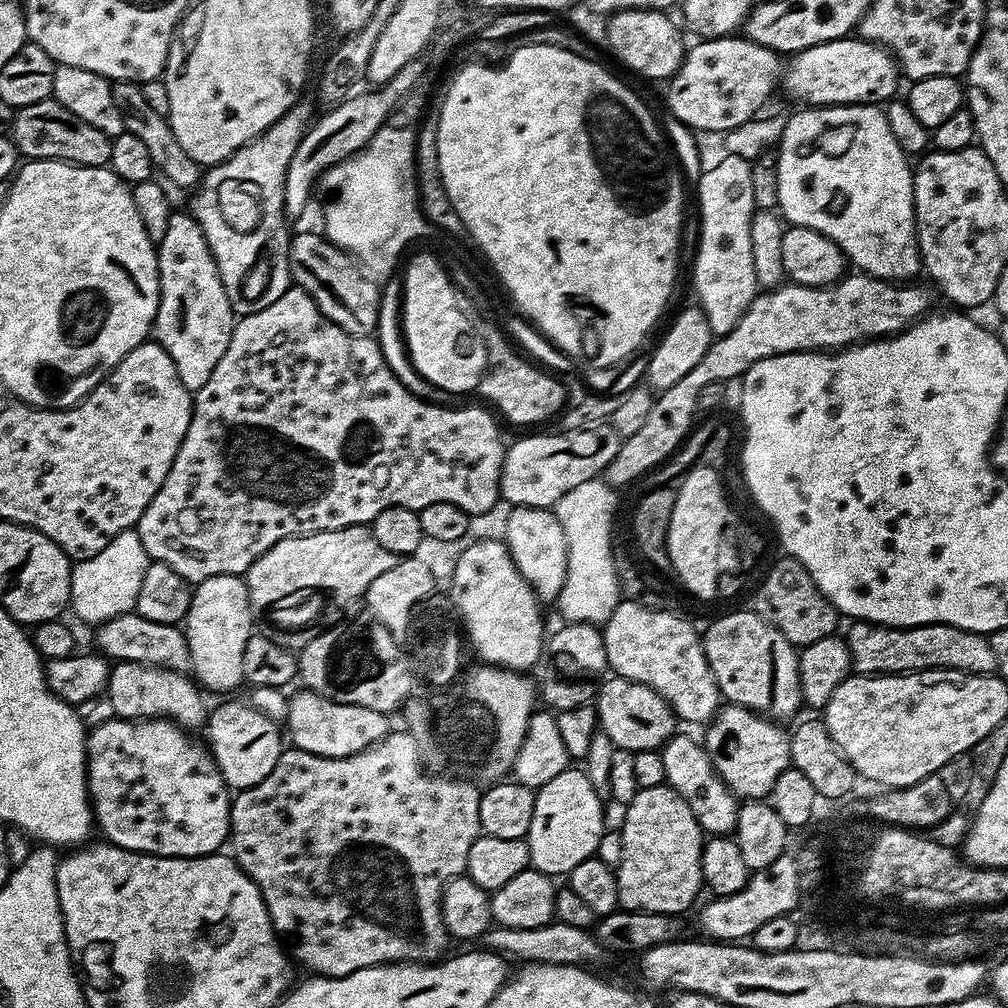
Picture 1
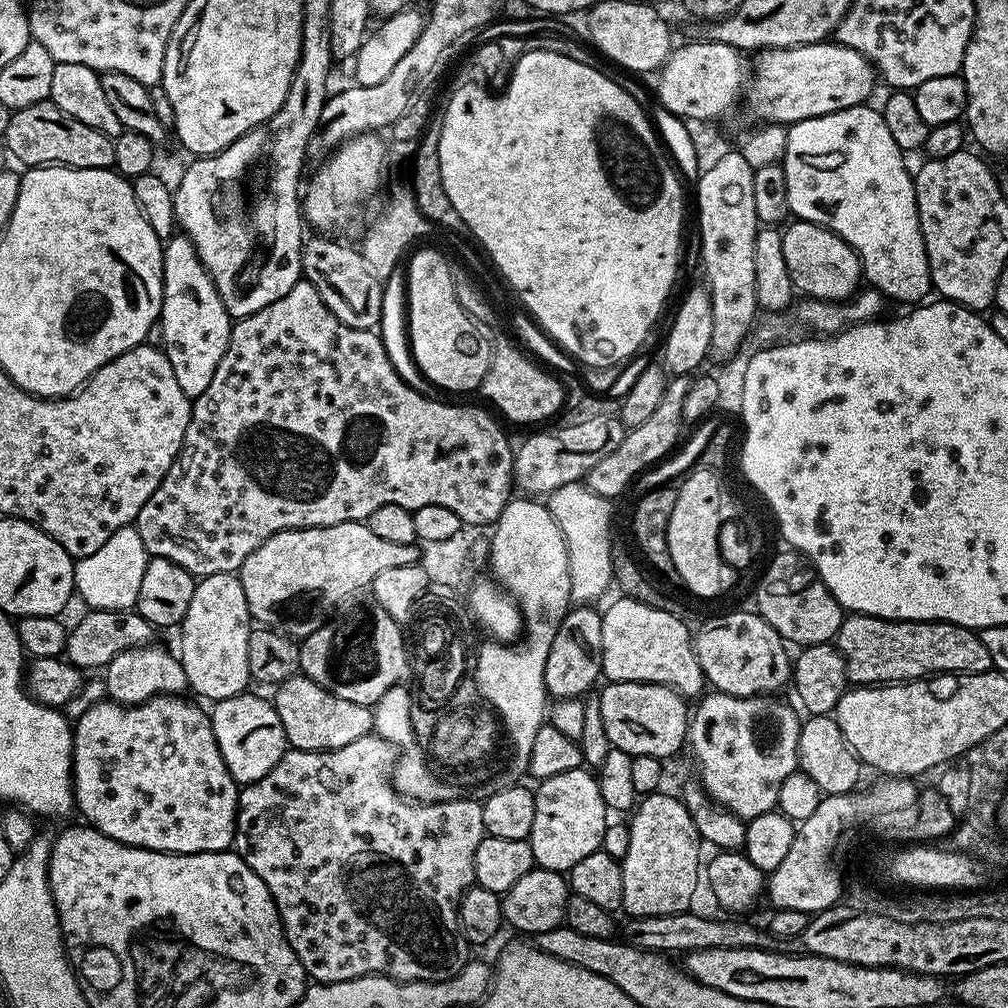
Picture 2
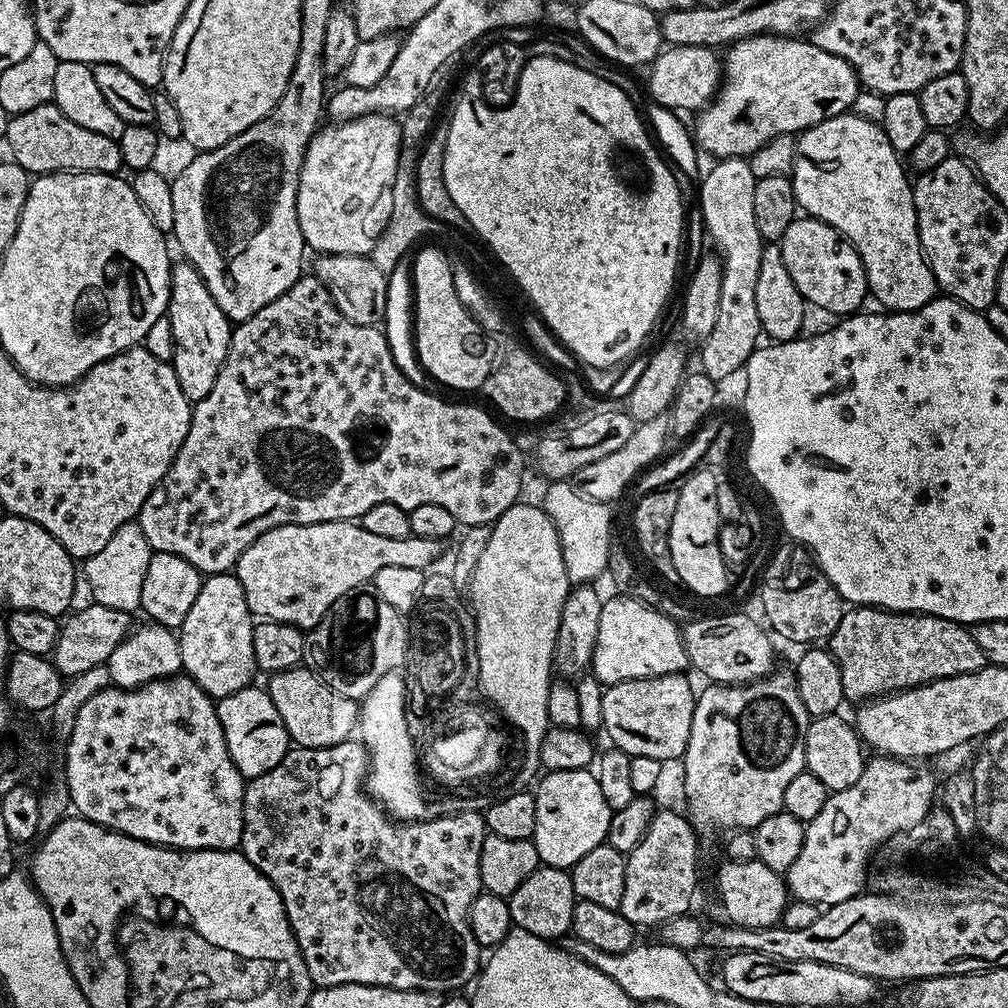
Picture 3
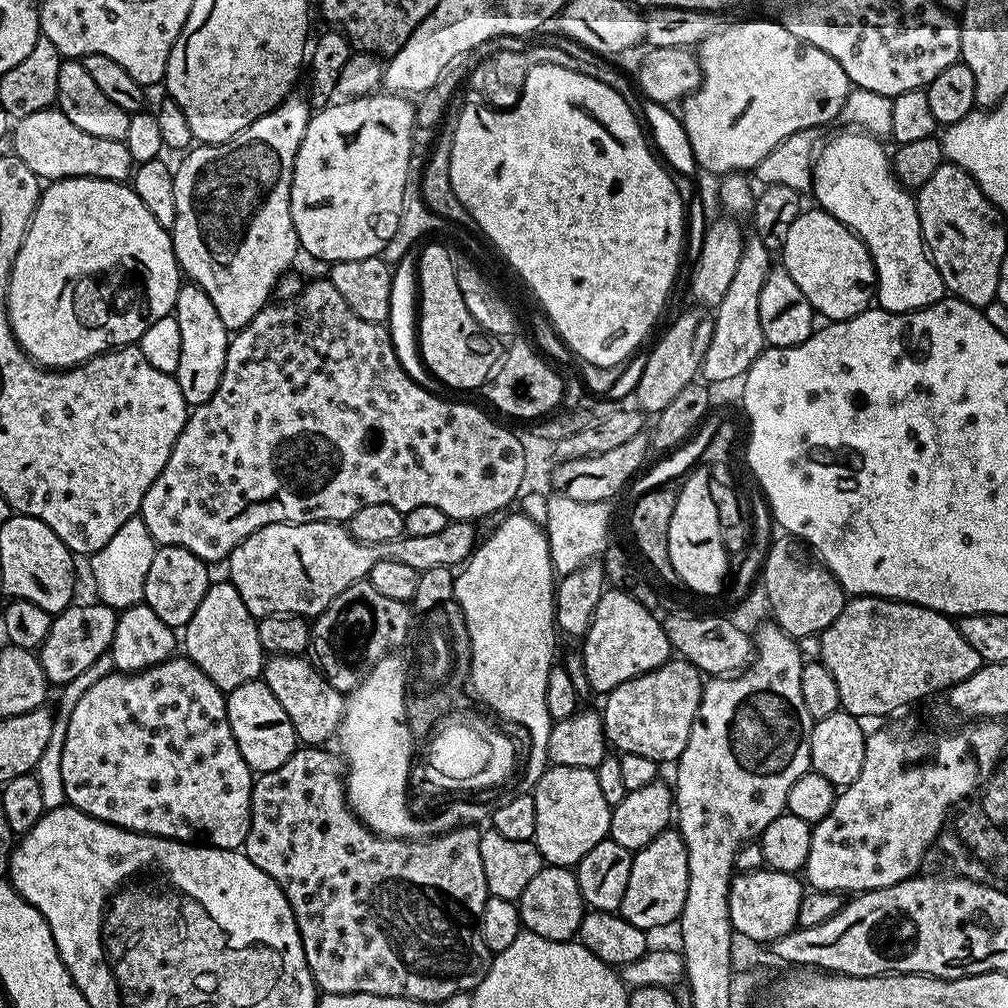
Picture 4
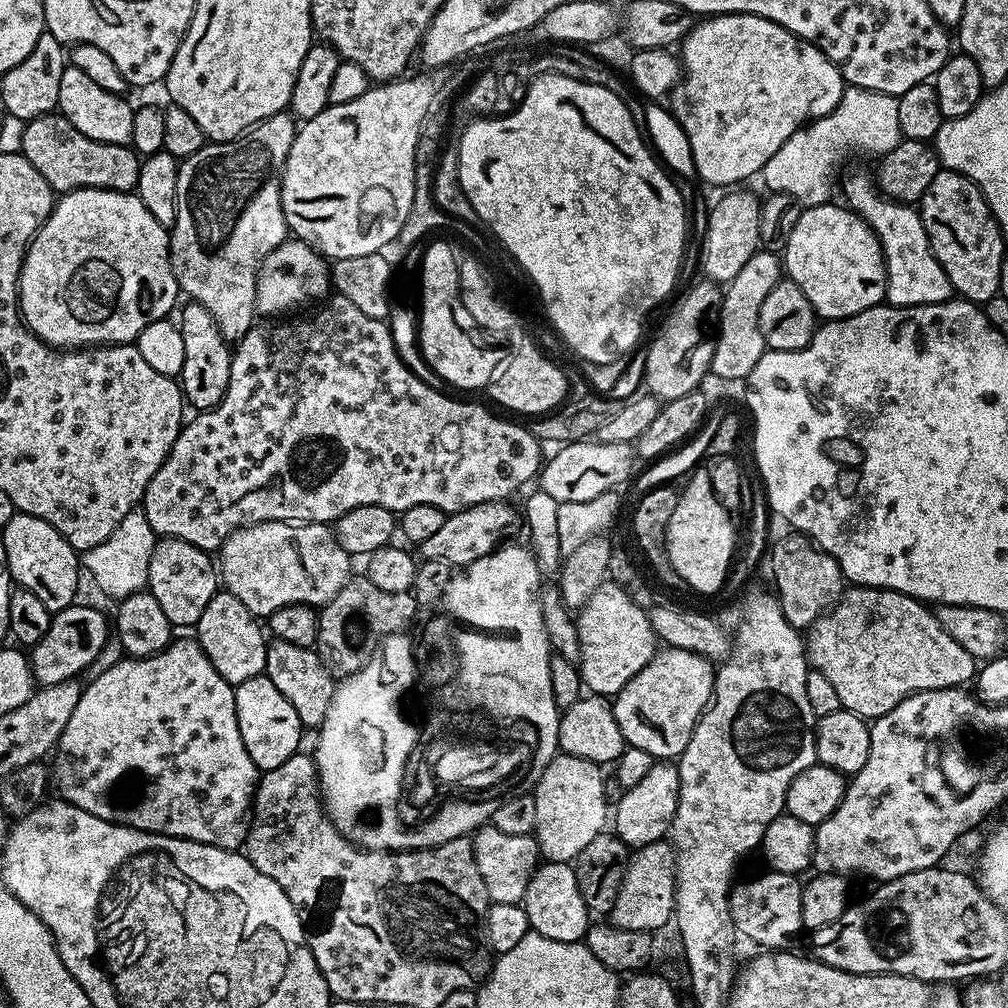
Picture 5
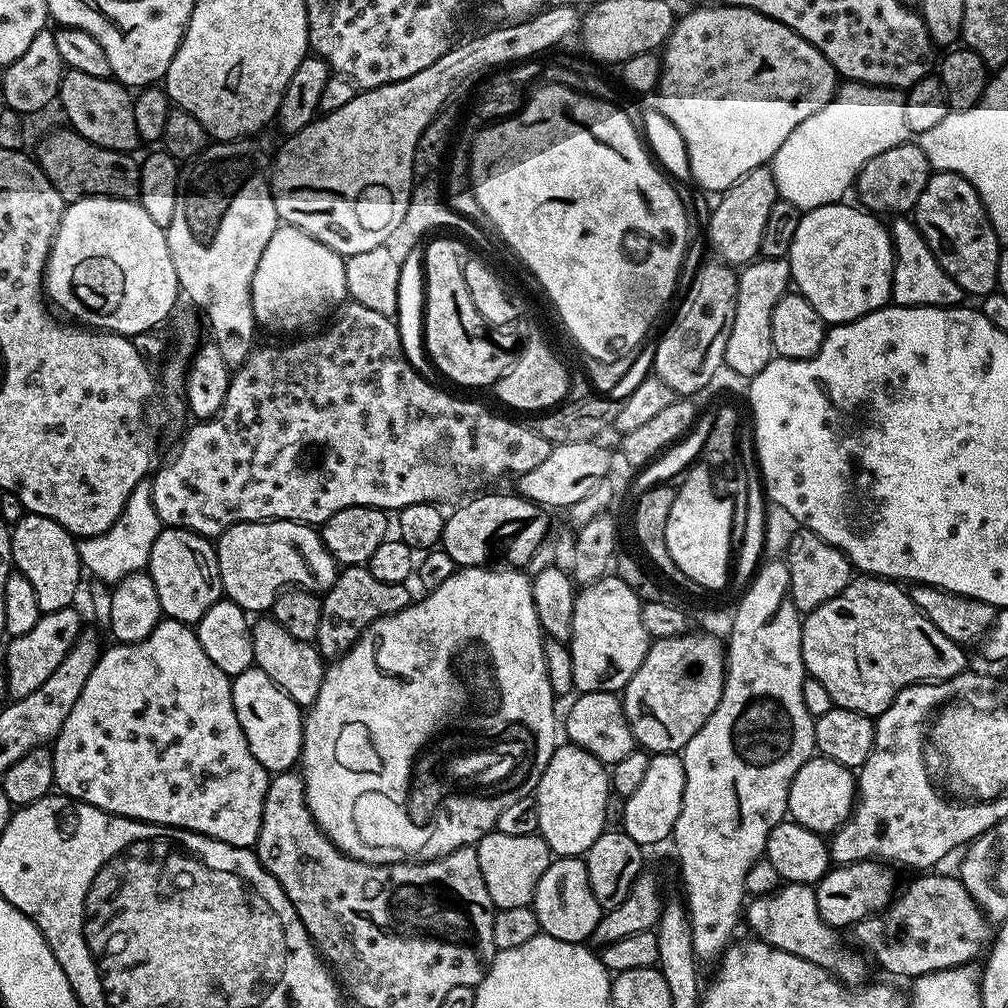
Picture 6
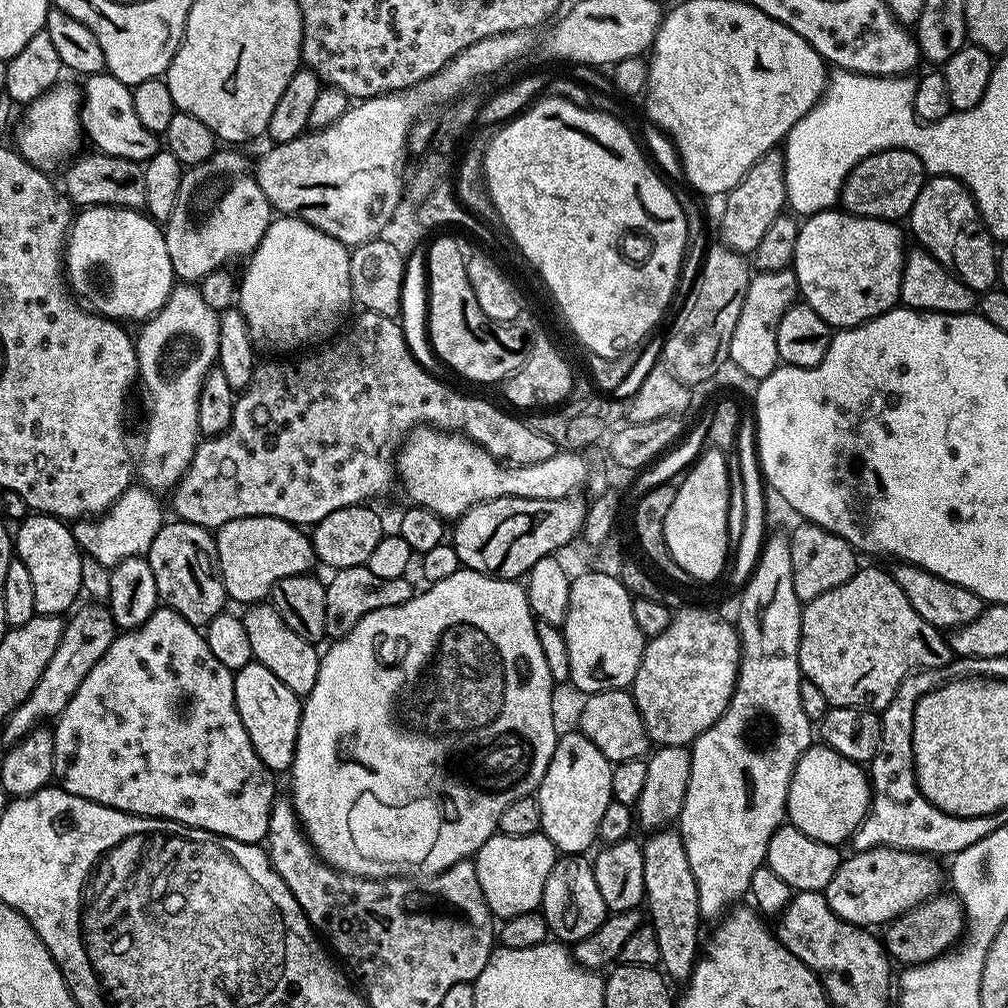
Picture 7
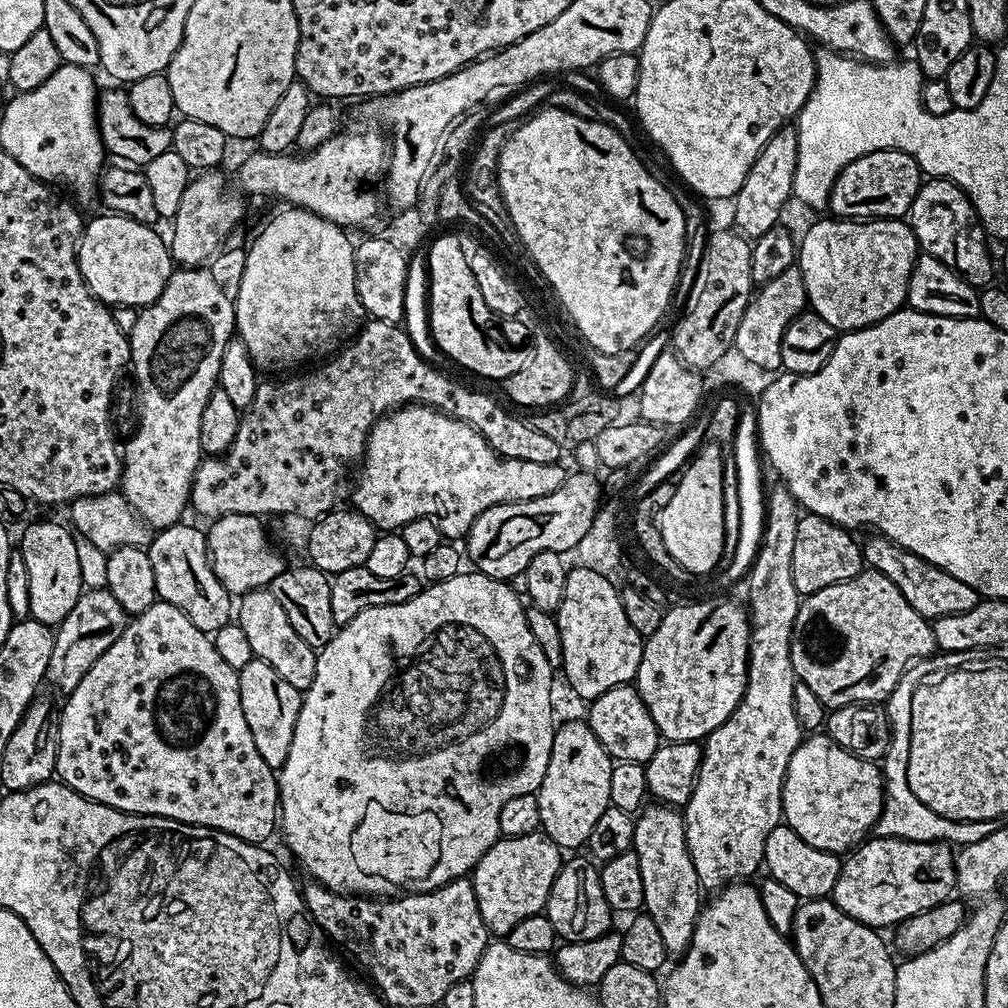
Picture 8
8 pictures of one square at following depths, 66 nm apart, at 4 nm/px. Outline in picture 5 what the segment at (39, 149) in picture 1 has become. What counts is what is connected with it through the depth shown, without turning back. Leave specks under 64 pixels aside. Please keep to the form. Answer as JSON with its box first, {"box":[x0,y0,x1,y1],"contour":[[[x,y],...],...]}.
{"box":[18,114,141,194],"contour":[[[49,114],[27,121],[23,125],[24,133],[20,136],[18,151],[25,156],[46,178],[53,193],[63,194],[79,188],[105,188],[115,192],[132,192],[138,182],[141,155],[127,144],[111,144],[86,138],[64,116]]]}

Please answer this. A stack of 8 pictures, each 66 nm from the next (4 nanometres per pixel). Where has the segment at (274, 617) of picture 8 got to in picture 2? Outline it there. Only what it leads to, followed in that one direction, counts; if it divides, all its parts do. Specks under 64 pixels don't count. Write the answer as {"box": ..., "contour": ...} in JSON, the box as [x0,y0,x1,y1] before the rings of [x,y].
{"box":[274,674,374,752],"contour":[[[297,674],[286,682],[275,685],[274,703],[278,718],[286,730],[286,738],[293,749],[301,748],[307,752],[333,752],[335,748],[354,742],[354,738],[369,735],[374,728],[374,712],[369,705],[346,702],[330,694],[310,677]]]}

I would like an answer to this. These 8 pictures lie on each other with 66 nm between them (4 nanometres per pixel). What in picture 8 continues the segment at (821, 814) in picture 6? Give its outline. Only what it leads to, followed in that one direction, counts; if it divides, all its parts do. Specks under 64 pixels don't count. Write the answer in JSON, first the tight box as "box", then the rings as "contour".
{"box":[782,734,884,854],"contour":[[[812,734],[801,739],[790,758],[790,766],[784,779],[782,794],[784,810],[783,823],[802,838],[802,842],[810,842],[810,846],[818,846],[818,850],[848,854],[853,851],[875,829],[884,805],[884,774],[881,765],[874,760],[863,760],[850,750],[838,746],[827,734]]]}

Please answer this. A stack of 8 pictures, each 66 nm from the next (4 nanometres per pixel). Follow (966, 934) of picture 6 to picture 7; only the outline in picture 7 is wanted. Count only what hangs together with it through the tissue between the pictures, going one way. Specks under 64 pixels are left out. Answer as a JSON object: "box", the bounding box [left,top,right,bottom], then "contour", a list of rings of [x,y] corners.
{"box":[883,894,966,966],"contour":[[[937,894],[931,896],[929,900],[923,900],[916,908],[904,912],[883,929],[884,951],[897,965],[898,963],[900,966],[924,964],[928,960],[944,955],[945,952],[959,944],[966,927],[964,908],[955,895],[944,895]]]}

